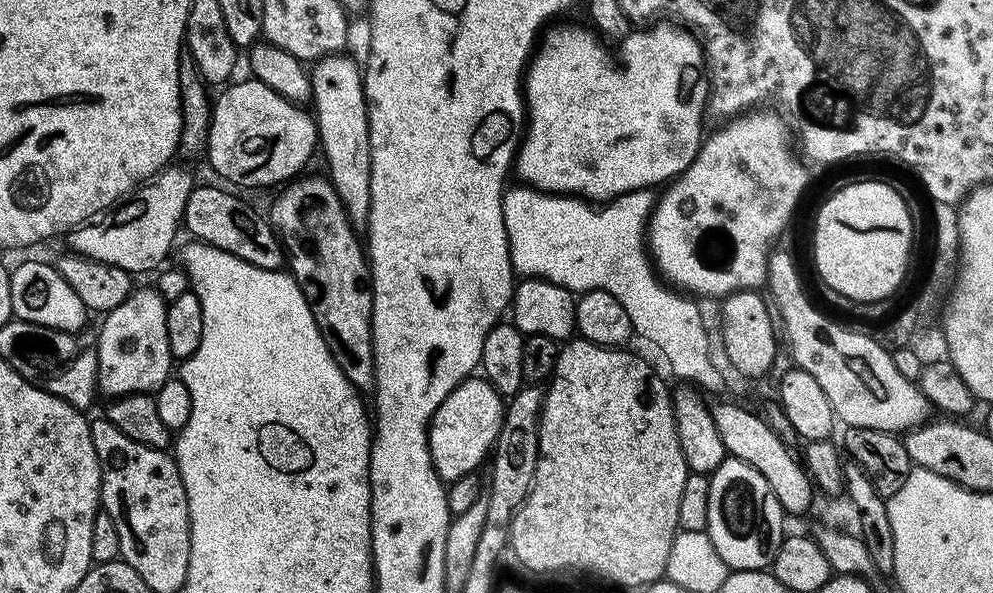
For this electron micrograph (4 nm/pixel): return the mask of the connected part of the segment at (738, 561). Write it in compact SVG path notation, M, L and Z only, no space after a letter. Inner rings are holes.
M725 458L708 476L708 481L710 518L706 531L726 566L737 572L767 569L786 535L786 513L778 498L774 498L770 482L754 466L735 458Z

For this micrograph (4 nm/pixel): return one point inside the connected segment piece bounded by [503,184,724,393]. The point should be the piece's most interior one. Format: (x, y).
(563, 239)

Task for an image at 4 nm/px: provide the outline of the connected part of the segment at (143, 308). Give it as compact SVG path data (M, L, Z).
M137 287L122 306L114 306L114 310L101 319L104 321L96 332L96 386L103 395L105 392L108 398L115 398L135 392L152 394L173 375L174 361L166 338L167 309L167 303L157 294L155 287Z

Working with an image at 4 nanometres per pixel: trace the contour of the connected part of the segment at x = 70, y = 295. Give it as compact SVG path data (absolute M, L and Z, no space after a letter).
M28 260L10 272L10 298L15 319L31 324L41 324L63 332L79 332L85 327L84 319L90 316L84 307L82 298L74 294L70 282L51 263L43 264L40 260Z

